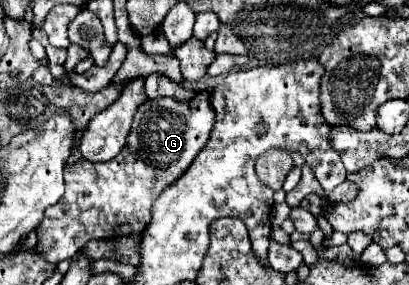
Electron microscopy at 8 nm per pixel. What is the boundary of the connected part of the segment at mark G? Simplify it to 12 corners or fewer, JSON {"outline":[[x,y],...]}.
{"outline":[[210,92],[148,98],[110,162],[78,160],[36,254],[150,224],[152,202],[204,148]]}

